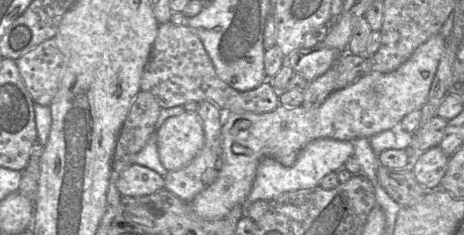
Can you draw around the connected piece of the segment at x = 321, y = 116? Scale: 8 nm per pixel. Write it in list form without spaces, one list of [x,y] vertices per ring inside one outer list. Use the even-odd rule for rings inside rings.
[[[440,33],[421,44],[398,69],[389,73],[363,75],[353,84],[333,91],[320,105],[288,108],[279,105],[266,113],[224,113],[221,128],[222,164],[216,180],[191,202],[192,210],[202,218],[224,218],[239,204],[244,204],[253,186],[257,167],[265,157],[292,166],[301,150],[311,141],[330,138],[353,141],[370,138],[385,130],[397,128],[409,113],[420,110],[428,101],[430,88],[447,44]],[[249,121],[247,129],[237,130],[235,123]]]

